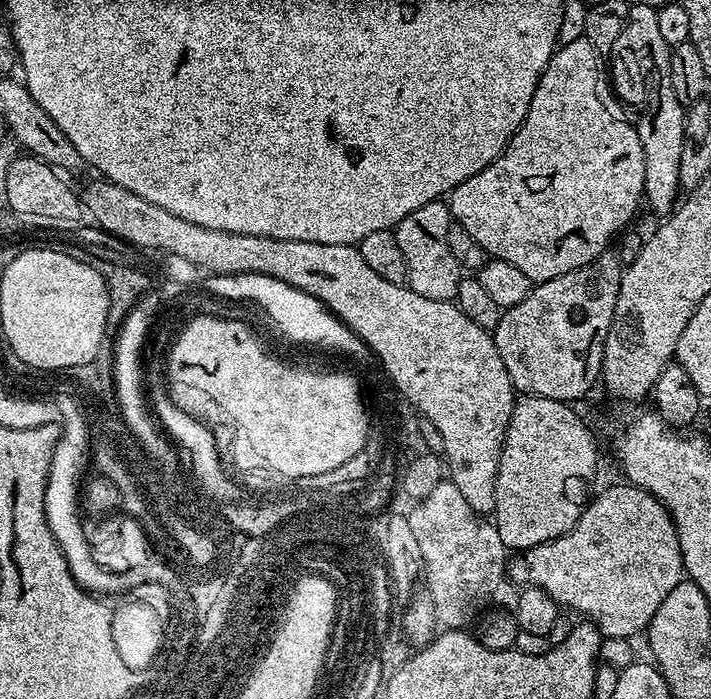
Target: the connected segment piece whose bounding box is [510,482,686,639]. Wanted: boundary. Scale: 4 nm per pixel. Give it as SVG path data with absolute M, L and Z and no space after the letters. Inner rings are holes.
M624 483L612 484L597 496L595 493L569 532L550 542L523 549L521 556L524 557L513 559L510 564L511 575L513 572L525 585L546 590L561 609L581 612L584 615L581 617L595 624L604 638L635 638L639 632L641 635L654 614L658 614L658 606L662 606L666 594L686 576L672 513L665 510L663 502L637 484Z

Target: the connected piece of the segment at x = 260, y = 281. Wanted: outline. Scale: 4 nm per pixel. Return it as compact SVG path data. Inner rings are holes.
M257 272L239 274L212 274L207 277L208 288L216 296L231 302L251 302L259 307L280 327L284 336L289 336L296 344L317 344L321 350L328 350L330 343L340 340L340 319L318 298L282 282L278 278L263 276Z

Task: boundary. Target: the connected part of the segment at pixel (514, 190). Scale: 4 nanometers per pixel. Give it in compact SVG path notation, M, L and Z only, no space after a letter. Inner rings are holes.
M586 39L560 44L534 90L534 98L530 98L530 110L522 126L512 135L502 154L494 158L490 166L466 178L450 193L453 221L461 224L472 235L474 242L478 242L478 246L485 248L491 259L510 262L510 266L518 266L518 270L522 270L522 274L526 274L526 278L530 278L533 282L558 278L562 274L570 274L594 262L603 252L609 251L611 244L608 243L612 239L613 243L625 231L628 225L624 224L631 222L632 215L639 210L640 204L642 208L646 182L646 158L642 154L642 142L638 138L635 127L629 121L627 124L624 120L616 120L615 114L600 101L600 92L596 89L600 84L600 60L601 57L594 50L594 46L590 46L590 42Z

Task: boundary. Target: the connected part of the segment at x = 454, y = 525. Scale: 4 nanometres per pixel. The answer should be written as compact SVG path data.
M448 478L440 480L426 498L415 501L407 516L422 552L423 583L436 608L437 621L448 630L467 629L489 607L488 599L503 582L504 572L506 576L510 552L504 547L502 534L495 523L487 524L487 519L472 509Z

